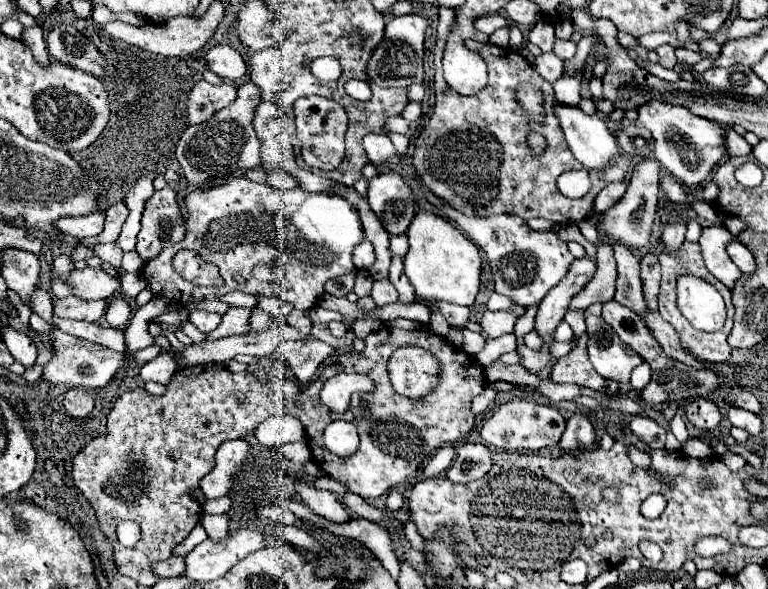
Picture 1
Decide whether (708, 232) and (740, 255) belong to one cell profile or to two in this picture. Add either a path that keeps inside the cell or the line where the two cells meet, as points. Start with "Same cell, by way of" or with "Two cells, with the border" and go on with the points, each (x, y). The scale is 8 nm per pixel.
Two cells, with the border (735, 239), (726, 246), (726, 252), (728, 252), (731, 261), (733, 261), (733, 263), (735, 263), (735, 265), (739, 267), (742, 273)

